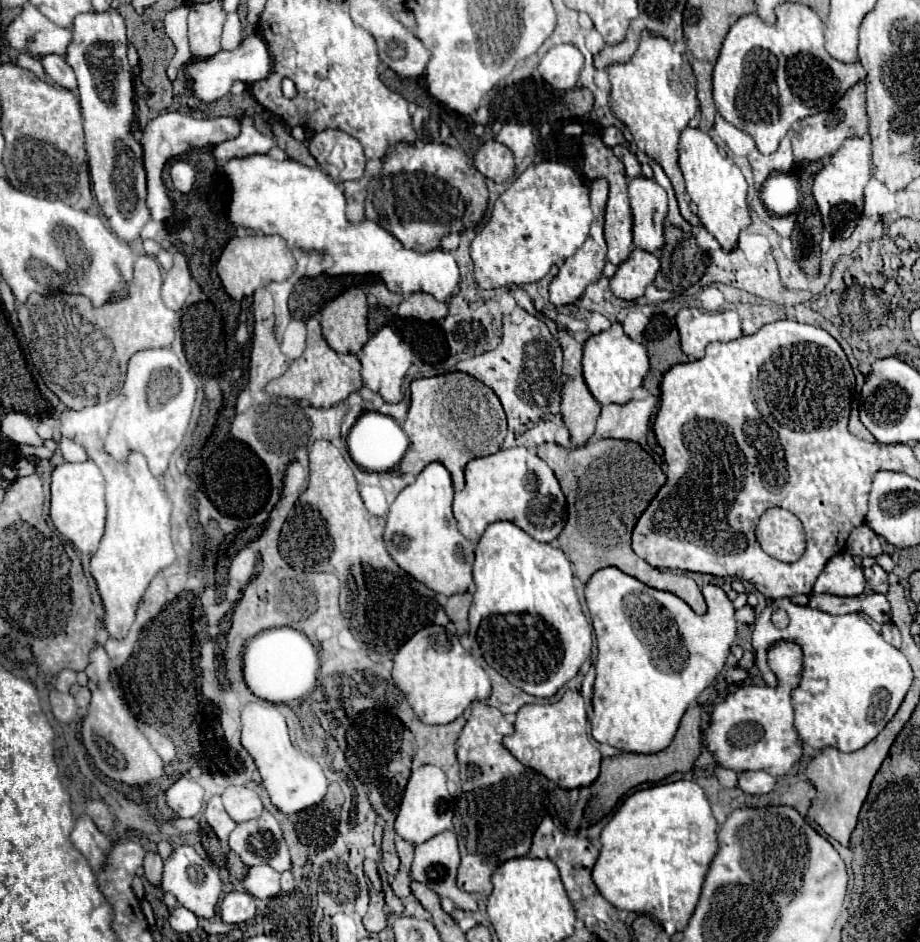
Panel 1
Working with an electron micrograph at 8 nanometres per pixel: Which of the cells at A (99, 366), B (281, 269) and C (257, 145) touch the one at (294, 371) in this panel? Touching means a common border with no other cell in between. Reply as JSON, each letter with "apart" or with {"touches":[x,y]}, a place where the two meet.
{"A":"apart","B":"apart","C":"apart"}

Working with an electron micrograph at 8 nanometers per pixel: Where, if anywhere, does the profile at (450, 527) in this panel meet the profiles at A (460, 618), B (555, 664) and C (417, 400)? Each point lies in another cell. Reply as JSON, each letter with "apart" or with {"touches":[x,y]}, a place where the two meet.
{"A":{"touches":[459,593]},"B":{"touches":[472,566]},"C":{"touches":[430,463]}}

